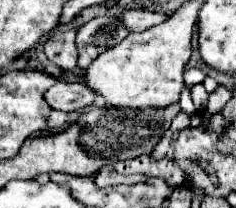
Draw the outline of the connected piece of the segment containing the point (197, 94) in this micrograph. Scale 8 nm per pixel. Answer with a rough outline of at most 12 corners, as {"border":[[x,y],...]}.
{"border":[[203,83],[193,85],[191,99],[197,111],[205,111],[209,93]]}

